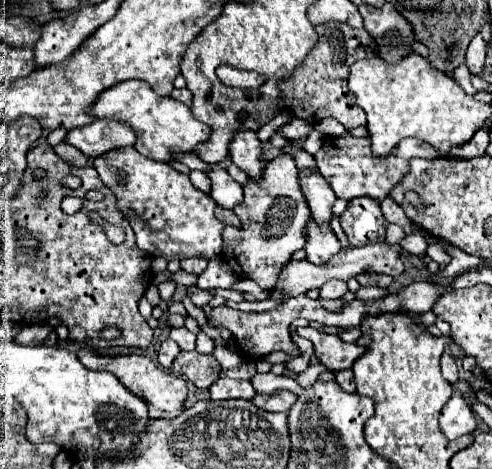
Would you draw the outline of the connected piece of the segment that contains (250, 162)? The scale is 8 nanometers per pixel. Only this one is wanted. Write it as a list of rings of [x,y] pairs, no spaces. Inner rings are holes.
[[[238,132],[230,144],[232,162],[244,170],[252,180],[260,180],[266,162],[262,160],[262,142],[256,132]]]

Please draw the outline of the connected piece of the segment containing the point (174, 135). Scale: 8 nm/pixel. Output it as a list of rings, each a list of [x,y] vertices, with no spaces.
[[[128,80],[128,82],[120,82],[116,86],[108,88],[96,100],[94,108],[88,112],[92,116],[96,114],[96,118],[128,122],[138,134],[138,140],[134,144],[136,150],[140,154],[144,154],[146,158],[152,158],[158,162],[174,162],[176,154],[194,152],[196,146],[206,142],[212,134],[204,122],[194,118],[192,110],[186,104],[182,104],[170,96],[158,96],[142,80]]]

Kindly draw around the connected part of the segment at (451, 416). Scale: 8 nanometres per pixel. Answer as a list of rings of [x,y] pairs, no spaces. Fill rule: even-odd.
[[[454,394],[442,408],[440,428],[450,440],[454,440],[456,436],[472,434],[476,430],[476,414],[460,394]]]

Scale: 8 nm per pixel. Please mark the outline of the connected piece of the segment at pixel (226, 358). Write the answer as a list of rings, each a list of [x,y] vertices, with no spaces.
[[[214,348],[212,356],[220,362],[220,366],[226,370],[226,368],[238,368],[242,364],[242,356],[236,354],[236,352],[230,352],[228,348]]]

